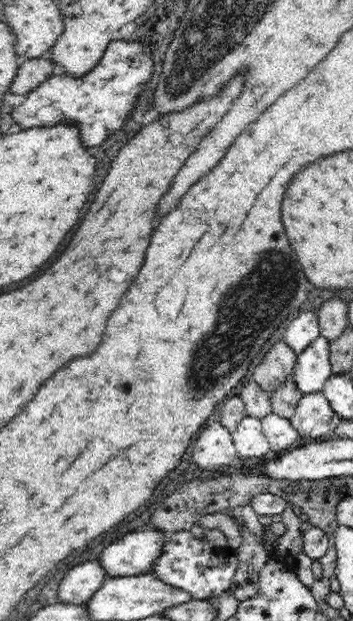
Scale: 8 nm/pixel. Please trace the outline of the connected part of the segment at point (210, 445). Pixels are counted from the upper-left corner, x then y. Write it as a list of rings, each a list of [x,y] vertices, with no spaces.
[[[215,422],[203,429],[195,440],[193,460],[201,470],[223,472],[231,468],[236,456],[232,434],[221,423]]]

